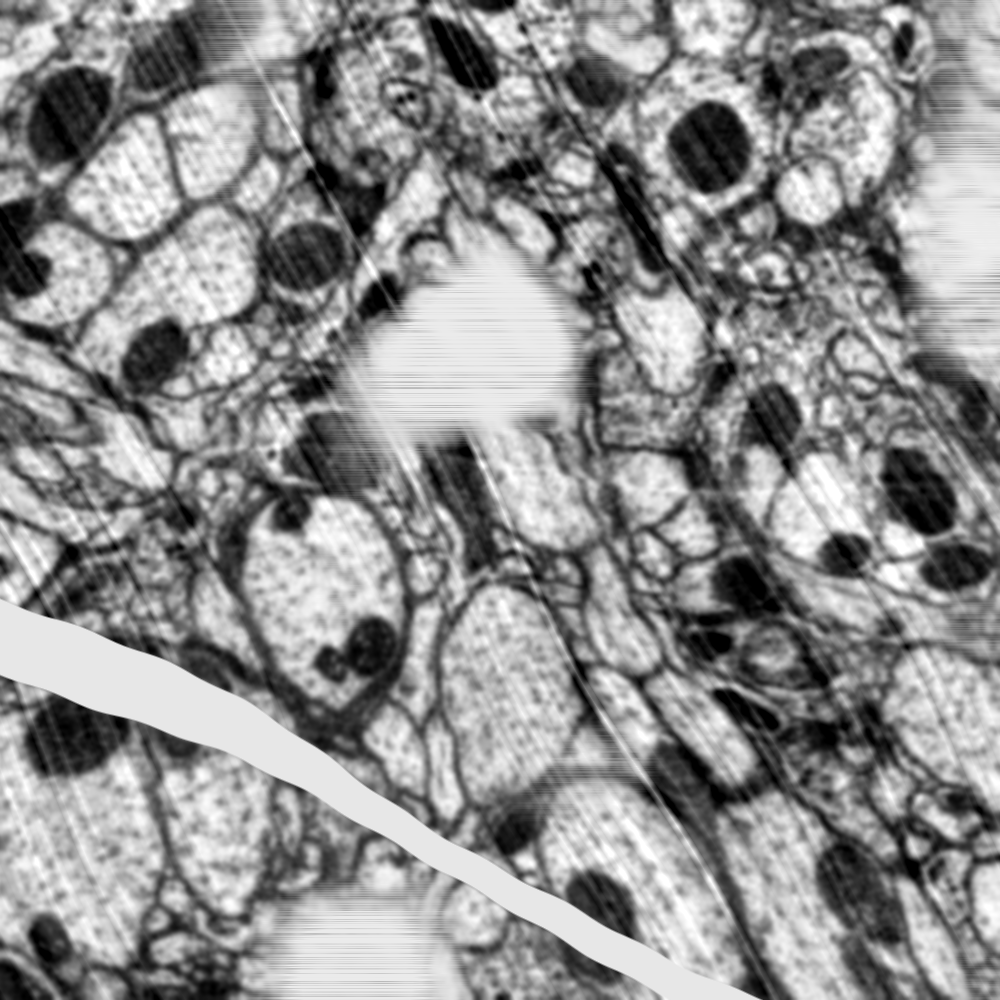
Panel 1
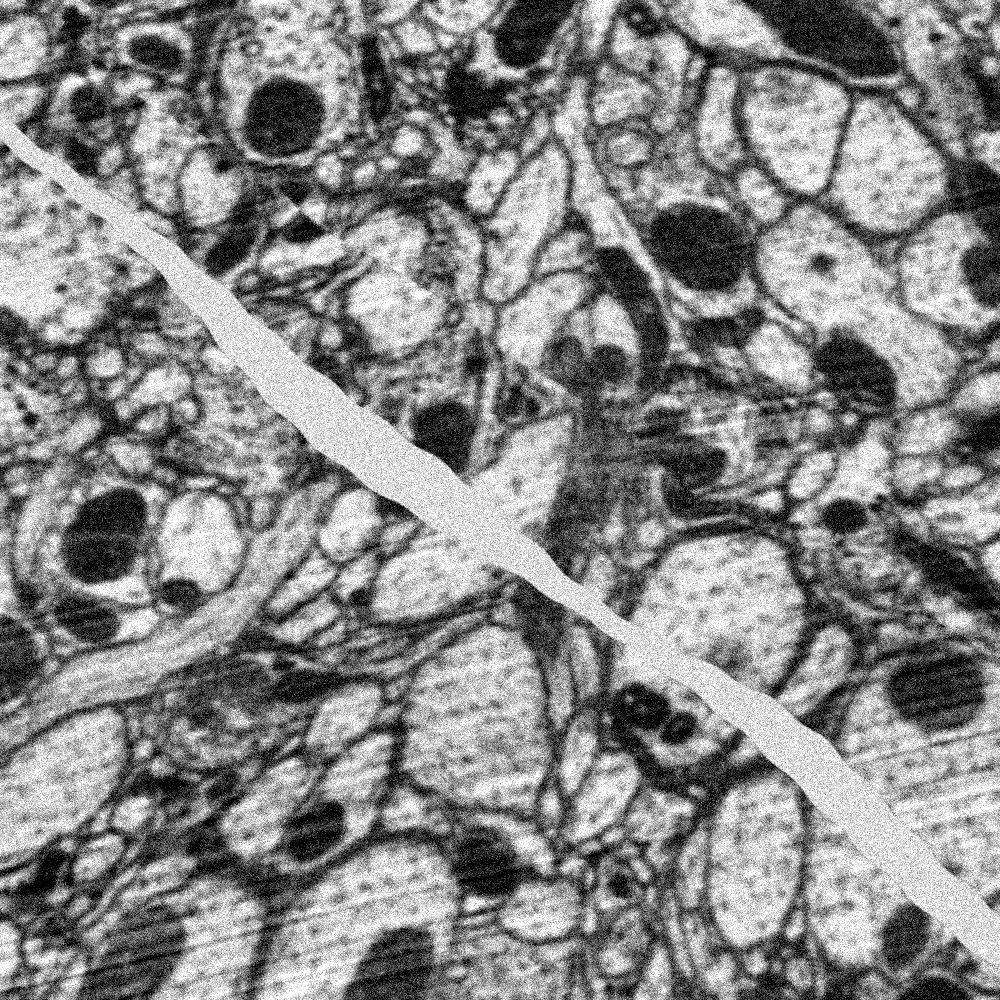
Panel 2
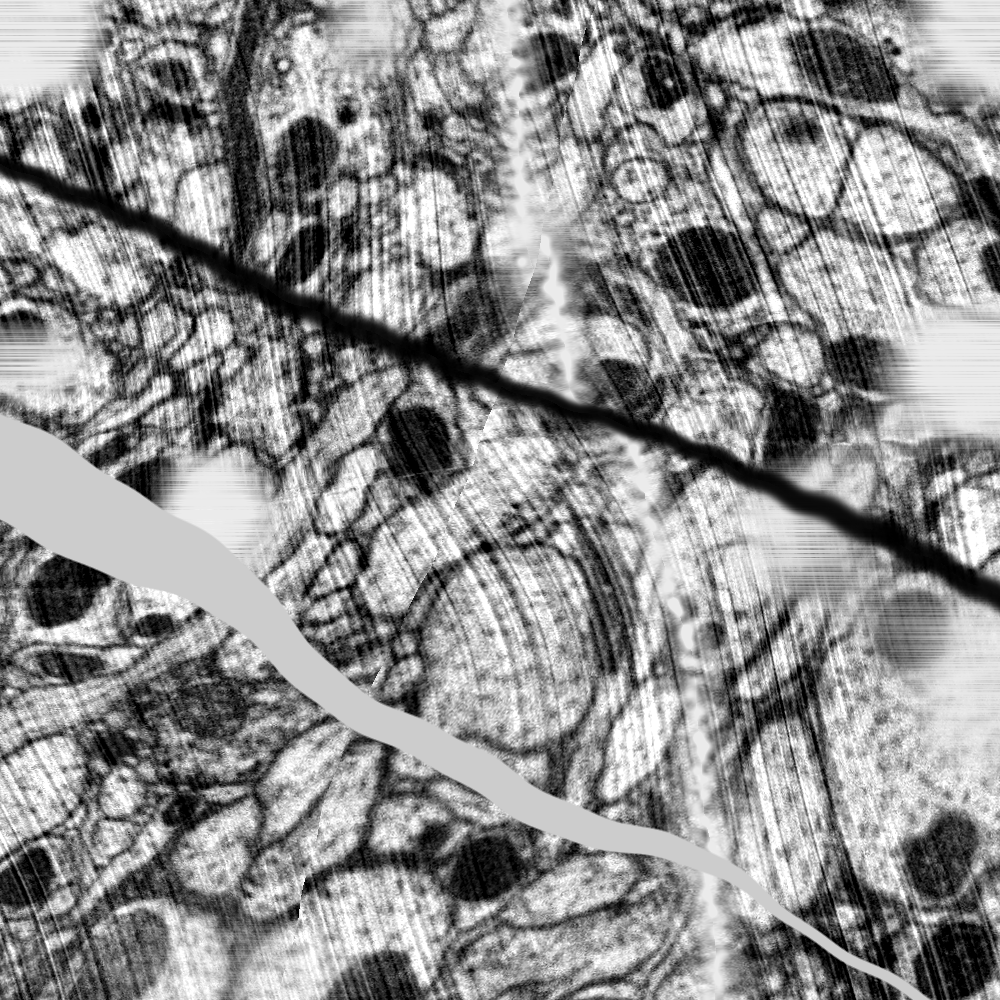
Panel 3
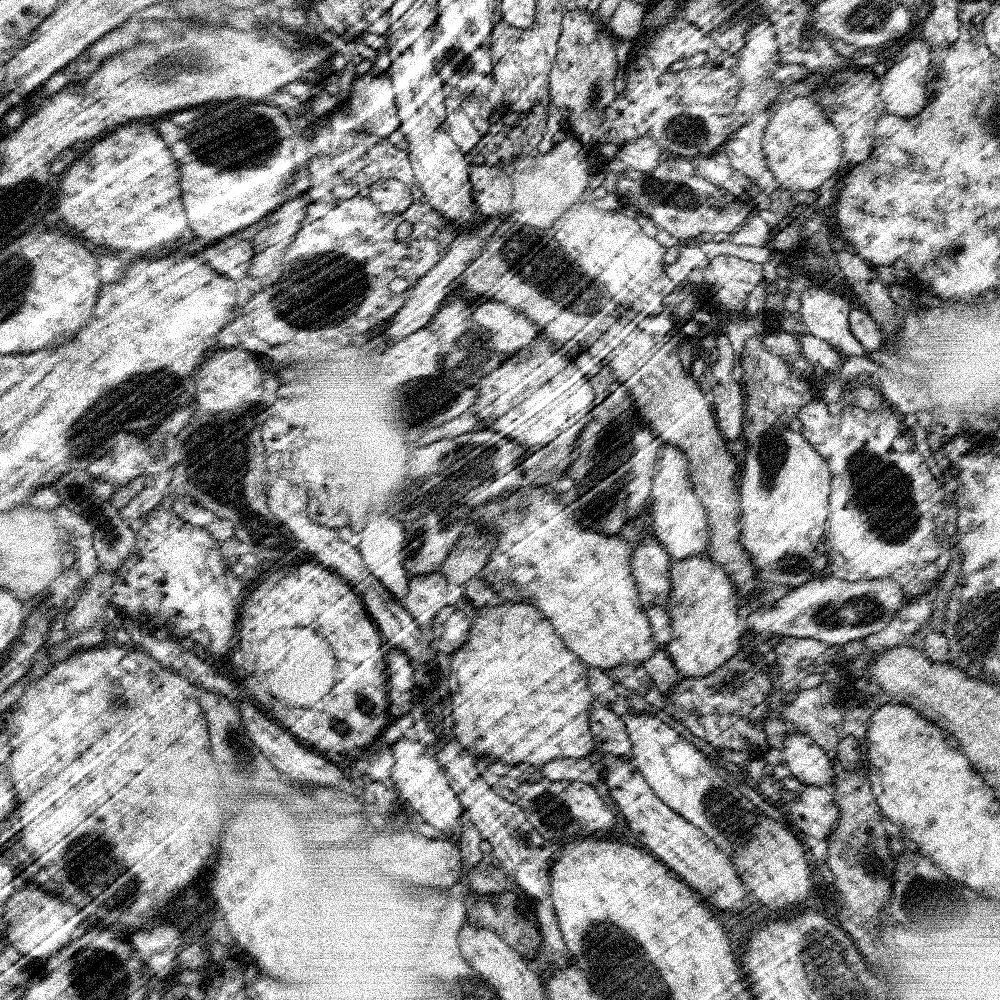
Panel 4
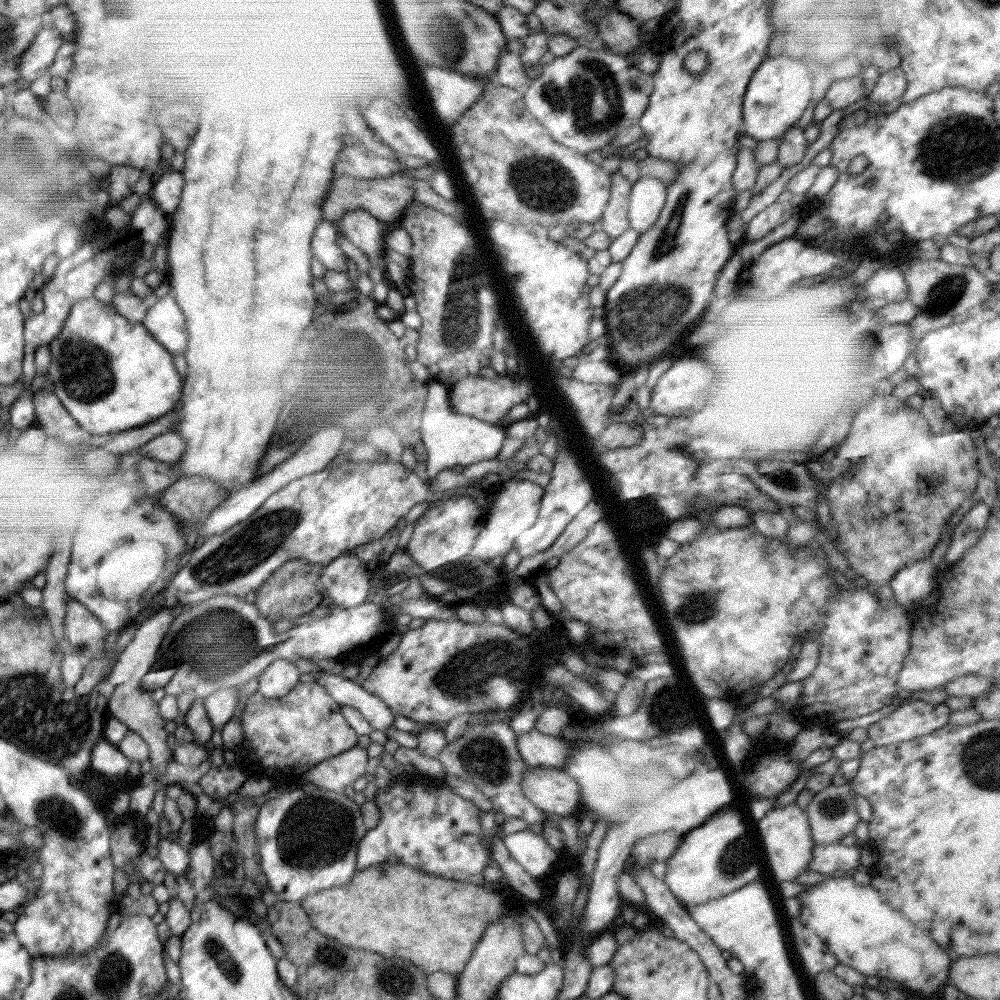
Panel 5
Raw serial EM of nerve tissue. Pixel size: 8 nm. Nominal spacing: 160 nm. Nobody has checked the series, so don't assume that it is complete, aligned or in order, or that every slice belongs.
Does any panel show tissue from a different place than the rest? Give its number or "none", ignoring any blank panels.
5

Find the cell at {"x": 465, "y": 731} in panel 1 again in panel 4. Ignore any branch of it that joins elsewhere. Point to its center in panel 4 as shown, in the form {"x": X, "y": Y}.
{"x": 519, "y": 696}

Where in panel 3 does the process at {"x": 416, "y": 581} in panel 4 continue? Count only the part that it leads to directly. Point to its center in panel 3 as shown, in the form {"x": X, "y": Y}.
{"x": 625, "y": 541}

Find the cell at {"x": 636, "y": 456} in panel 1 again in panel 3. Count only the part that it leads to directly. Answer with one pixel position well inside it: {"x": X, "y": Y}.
{"x": 342, "y": 503}

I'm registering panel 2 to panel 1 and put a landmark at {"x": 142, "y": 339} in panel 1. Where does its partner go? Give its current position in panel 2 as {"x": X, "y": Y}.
{"x": 863, "y": 339}

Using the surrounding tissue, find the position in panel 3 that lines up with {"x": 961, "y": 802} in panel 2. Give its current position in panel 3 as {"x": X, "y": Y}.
{"x": 951, "y": 775}

